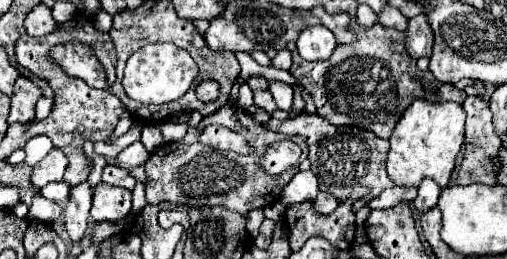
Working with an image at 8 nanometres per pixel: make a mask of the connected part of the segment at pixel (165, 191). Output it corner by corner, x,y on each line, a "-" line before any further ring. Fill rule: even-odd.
222,106
212,116
206,116
196,128
190,128
182,140
164,144
148,158
146,174
150,178
150,184
146,186
146,200
148,200
148,204
158,204
162,200
168,200
174,204
196,206
196,208
198,206
224,206
242,216
246,216
250,210
266,208
270,202
276,202
282,188
299,171
298,166
292,166
290,170
278,174
278,178
270,178
268,174
262,174
262,170
258,170
262,150
266,150
268,144
286,140
286,138
300,146
302,154
299,163
301,163
308,157
308,146
306,146
306,142
302,142
302,138
270,132
262,124
256,124
250,118
250,114
244,112
240,106
-
210,118
224,118
226,122
236,122
236,126
232,130
240,132
246,138
246,142
254,148
254,152
248,156
240,156
236,152
220,152
220,150
212,150
212,148
200,144
200,140
198,140
200,130
210,124
220,122
220,120
210,120

